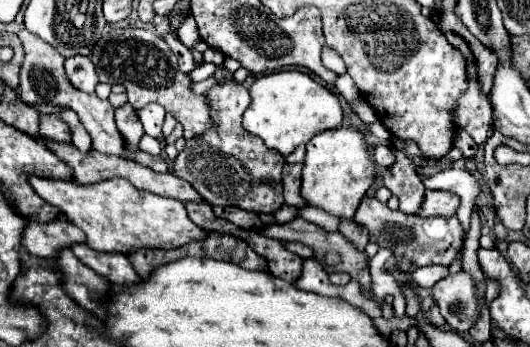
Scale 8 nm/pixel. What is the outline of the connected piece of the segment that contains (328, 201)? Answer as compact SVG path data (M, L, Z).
M336 128L334 132L322 132L306 144L304 172L302 172L302 198L308 206L320 208L336 218L352 218L362 196L374 182L374 162L368 154L364 136L354 128Z

